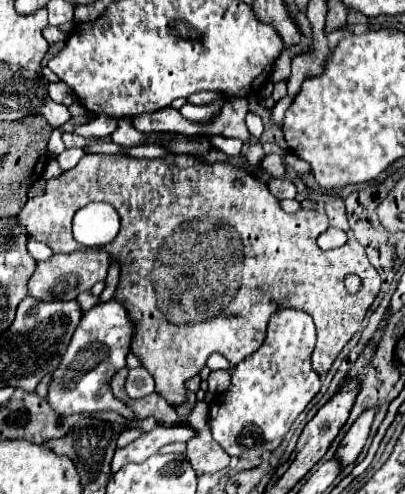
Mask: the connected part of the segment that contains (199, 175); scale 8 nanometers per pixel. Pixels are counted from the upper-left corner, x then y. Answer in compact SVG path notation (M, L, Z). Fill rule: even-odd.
M85 154L75 168L49 180L41 196L29 198L17 216L27 228L29 238L45 242L55 254L61 254L79 250L79 242L75 242L71 234L71 220L79 208L89 202L107 202L117 210L121 218L119 236L115 242L103 246L111 256L121 260L115 298L125 304L127 312L131 312L131 320L139 320L139 332L135 332L131 352L139 356L143 366L153 374L155 392L171 406L181 406L185 402L185 382L199 374L213 352L225 356L233 366L257 352L265 340L269 318L281 308L303 310L313 318L317 341L311 360L315 370L325 374L343 346L359 330L365 312L381 286L381 278L367 260L365 248L353 236L341 250L325 252L317 246L317 236L329 226L323 206L319 205L317 210L301 208L295 214L287 214L261 180L231 166L223 166L221 172L221 180L227 184L215 182L213 164L203 164L189 154L169 154L167 158L155 160L137 160L123 154ZM195 220L219 220L219 224L235 228L235 236L239 236L239 286L233 294L231 256L219 256L215 248L187 248L187 240L175 236L183 224L195 224ZM347 274L357 274L363 280L355 294L345 290L343 280Z

